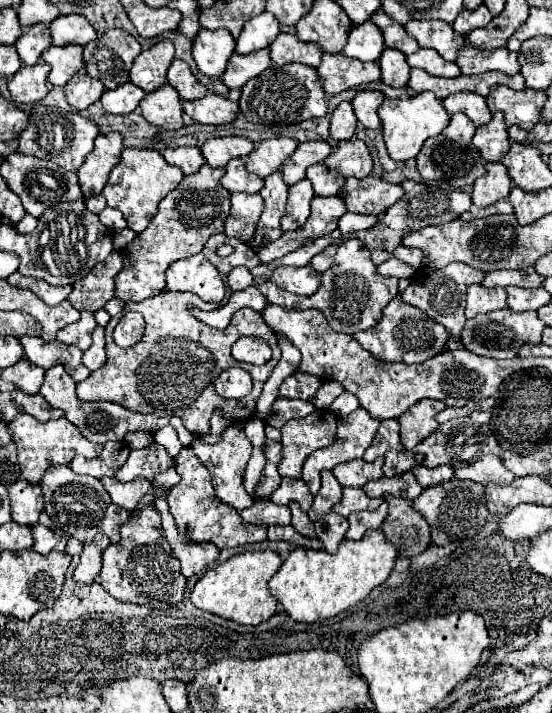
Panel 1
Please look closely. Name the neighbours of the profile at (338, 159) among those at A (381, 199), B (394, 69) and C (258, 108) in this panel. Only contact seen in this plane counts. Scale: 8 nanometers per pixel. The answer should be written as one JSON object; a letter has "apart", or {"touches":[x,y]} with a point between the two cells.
{"A":{"touches":[358,178]},"B":"apart","C":"apart"}

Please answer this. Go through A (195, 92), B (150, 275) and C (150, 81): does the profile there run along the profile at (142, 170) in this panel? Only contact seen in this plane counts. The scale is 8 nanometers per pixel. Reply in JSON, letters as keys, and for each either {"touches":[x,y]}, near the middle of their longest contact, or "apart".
{"A":"apart","B":{"touches":[158,205]},"C":"apart"}

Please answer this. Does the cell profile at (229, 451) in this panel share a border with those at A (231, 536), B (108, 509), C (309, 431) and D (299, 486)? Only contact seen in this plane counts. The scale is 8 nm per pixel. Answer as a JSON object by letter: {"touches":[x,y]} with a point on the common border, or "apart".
{"A":{"touches":[211,480]},"B":"apart","C":"apart","D":"apart"}

